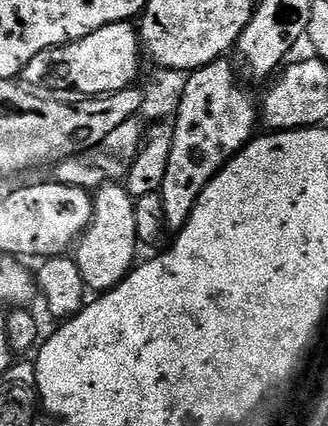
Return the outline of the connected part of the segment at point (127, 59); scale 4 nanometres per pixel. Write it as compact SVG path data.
M119 20L102 26L102 30L94 30L94 34L86 34L86 38L69 40L59 48L48 48L42 54L34 54L24 67L22 80L29 89L41 94L67 94L72 98L105 96L137 83L140 60L142 45L137 29L131 23Z

